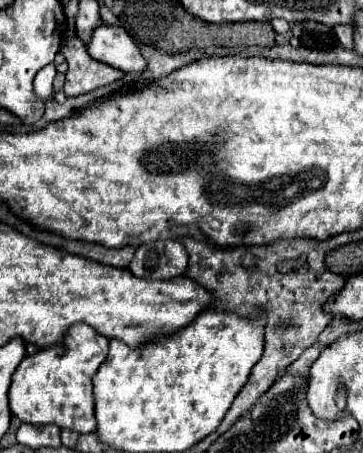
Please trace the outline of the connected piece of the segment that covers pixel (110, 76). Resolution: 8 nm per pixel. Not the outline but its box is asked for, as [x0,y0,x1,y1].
[60,33,124,97]

